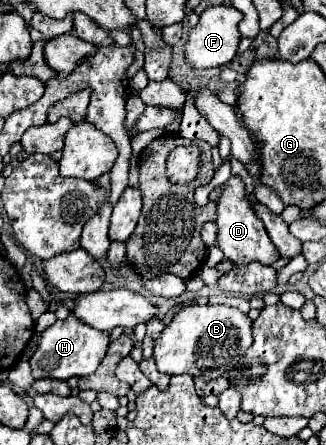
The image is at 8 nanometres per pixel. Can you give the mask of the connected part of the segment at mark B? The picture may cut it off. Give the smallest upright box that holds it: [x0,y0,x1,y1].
[154,304,252,378]

